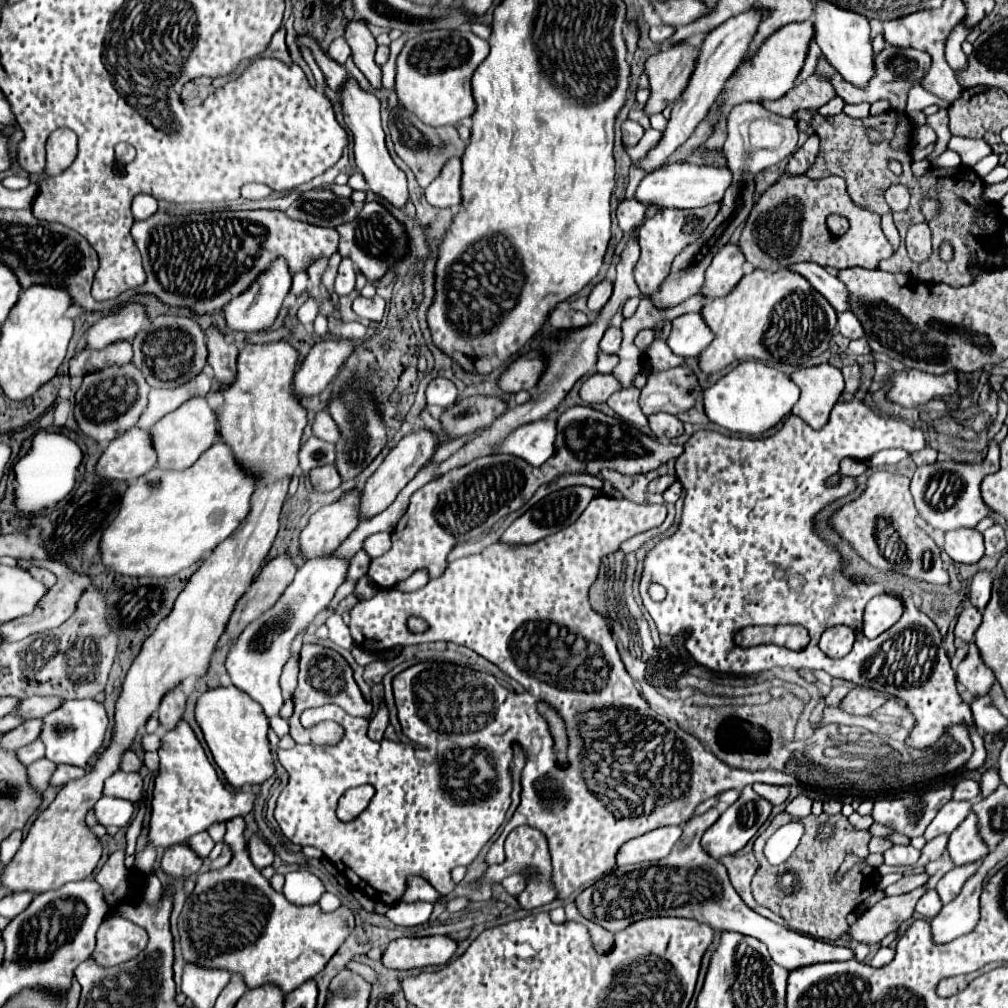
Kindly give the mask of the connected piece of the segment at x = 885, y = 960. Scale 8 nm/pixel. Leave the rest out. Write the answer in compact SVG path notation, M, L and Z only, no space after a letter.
M880 947L880 951L874 955L874 959L870 961L870 965L872 967L884 967L884 965L888 965L892 959L894 959L894 949L892 947Z

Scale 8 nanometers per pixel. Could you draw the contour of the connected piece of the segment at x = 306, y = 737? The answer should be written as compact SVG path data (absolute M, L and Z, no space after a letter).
M304 643L302 645L302 655L300 655L300 675L298 675L298 687L294 691L294 715L290 717L290 737L298 743L298 745L312 745L314 743L314 733L312 729L304 729L300 725L300 713L304 709L310 707L322 707L334 703L338 707L342 707L348 715L354 717L370 717L372 715L372 705L366 703L366 699L362 697L354 677L352 677L352 669L346 663L346 659L336 653L334 649L322 647L322 645L312 645L312 643Z

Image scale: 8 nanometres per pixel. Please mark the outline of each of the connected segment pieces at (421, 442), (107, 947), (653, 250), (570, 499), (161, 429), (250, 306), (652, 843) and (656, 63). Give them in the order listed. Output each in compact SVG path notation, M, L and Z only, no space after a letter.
M420 429L420 431L412 431L408 435L404 435L398 445L394 445L390 449L390 453L386 455L386 459L382 461L382 465L376 469L376 473L366 481L362 495L360 495L360 517L368 517L368 515L378 515L382 513L394 499L396 495L408 485L408 481L414 479L414 475L432 459L432 455L436 453L436 435L428 429Z
M122 917L104 921L96 937L98 943L92 955L104 967L112 967L136 957L148 943L146 931Z
M720 203L700 207L700 209L686 209L686 211L662 209L640 227L642 255L636 263L634 275L636 275L636 285L644 297L652 297L660 289L660 285L664 283L664 279L670 273L670 265L672 265L674 257L702 235L702 231L708 227L708 223L716 217L718 209L720 209Z
M568 487L562 491L554 491L548 497L544 497L542 501L538 501L532 509L528 509L522 517L518 517L502 535L502 543L508 545L528 545L528 543L536 543L542 537L548 537L552 533L558 533L560 529L564 529L566 525L572 525L582 511L588 507L588 503L598 497L600 491L598 489L590 489L590 487Z
M194 397L182 403L176 411L170 415L162 417L154 427L152 427L152 443L158 453L158 465L160 469L188 469L194 465L194 461L216 441L218 437L218 417L210 409L204 397Z
M276 259L274 265L266 267L266 271L262 271L262 275L258 275L258 279L254 279L254 283L238 297L234 297L226 307L224 307L224 315L226 315L226 323L230 329L234 331L244 331L244 333L254 333L254 331L262 331L268 329L280 307L284 297L288 295L292 285L292 275L288 269L288 263L284 259Z
M658 827L646 835L626 841L618 849L616 865L630 867L630 865L640 865L642 861L658 861L670 853L680 833L682 833L680 827Z
M680 43L668 47L666 51L660 51L658 55L652 55L646 61L646 73L650 77L652 87L652 95L646 103L648 115L662 113L666 105L678 99L694 71L696 55L698 47L690 43Z

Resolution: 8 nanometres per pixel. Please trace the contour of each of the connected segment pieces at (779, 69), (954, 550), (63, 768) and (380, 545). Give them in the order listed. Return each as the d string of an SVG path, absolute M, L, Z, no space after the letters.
M812 21L788 23L786 27L770 35L760 47L760 51L752 57L752 61L742 63L742 67L738 67L738 71L726 81L722 95L726 109L732 109L734 105L744 101L760 103L764 99L780 99L782 95L786 95L794 87L794 81L804 67L804 59L808 55L808 47L812 39L814 39Z
M954 529L946 533L944 551L956 563L978 563L984 555L982 533L976 529Z
M58 765L58 769L56 769L56 773L52 775L52 781L50 781L50 785L56 785L56 787L62 787L62 785L66 785L68 781L72 781L72 779L78 779L78 777L82 777L86 771L84 769L80 769L80 767L70 767L70 765Z
M374 533L374 535L370 535L364 541L362 549L368 553L370 559L384 555L390 549L390 533Z

